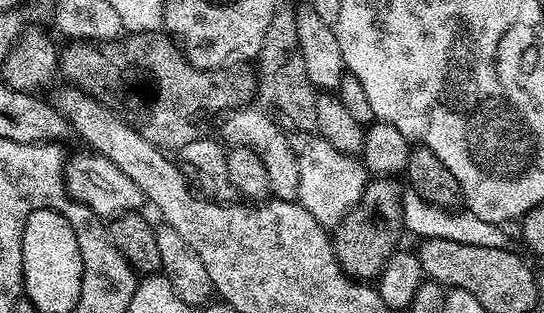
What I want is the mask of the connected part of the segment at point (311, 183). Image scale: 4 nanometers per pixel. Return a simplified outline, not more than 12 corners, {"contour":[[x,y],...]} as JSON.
{"contour":[[319,139],[298,156],[296,201],[335,227],[370,174]]}

